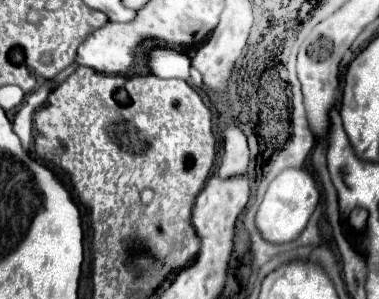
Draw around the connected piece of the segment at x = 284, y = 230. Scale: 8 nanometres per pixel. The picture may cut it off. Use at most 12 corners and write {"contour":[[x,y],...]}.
{"contour":[[286,169],[256,215],[264,239],[300,235],[320,201],[306,169]]}

